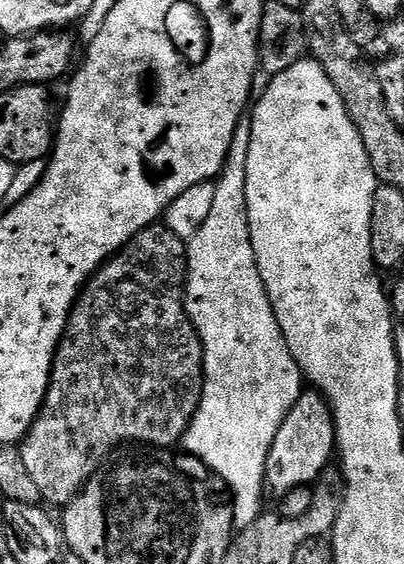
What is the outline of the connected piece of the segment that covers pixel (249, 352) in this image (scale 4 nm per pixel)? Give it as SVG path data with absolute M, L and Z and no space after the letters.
M243 112L233 135L233 143L229 147L229 155L223 164L223 171L214 184L206 181L197 183L197 187L189 187L185 195L177 195L177 199L173 199L165 214L167 229L173 231L173 235L189 238L186 242L187 316L195 324L195 330L199 332L203 344L203 394L181 445L190 456L205 462L227 484L235 506L233 519L239 527L252 525L264 512L263 480L267 474L269 447L273 447L273 439L277 439L277 431L281 431L285 415L293 411L293 403L297 403L299 396L305 392L303 372L285 343L283 332L267 298L257 259L253 255L245 199L245 171L252 127L251 113Z

